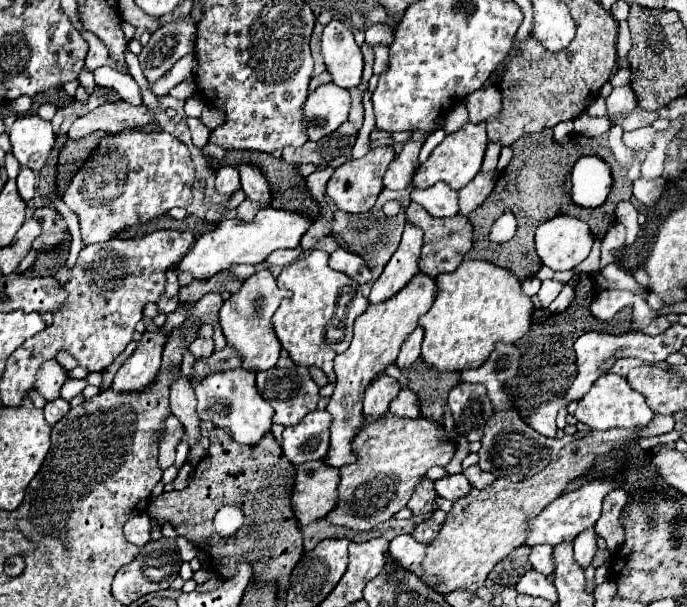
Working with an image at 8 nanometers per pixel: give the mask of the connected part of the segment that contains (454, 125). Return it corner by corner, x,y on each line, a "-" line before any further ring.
458,104
458,106
454,106
454,108
446,114
444,130
446,130
446,134
458,132
466,122
468,122
468,110
466,110
464,104

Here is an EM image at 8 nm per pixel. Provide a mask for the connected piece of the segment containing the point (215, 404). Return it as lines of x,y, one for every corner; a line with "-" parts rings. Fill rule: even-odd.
224,370
224,372
212,372
202,382
192,384
198,398
196,406
198,416
226,430
238,444
250,444
250,446
258,444
260,438
272,428
274,408
258,394
254,380
256,380
254,372

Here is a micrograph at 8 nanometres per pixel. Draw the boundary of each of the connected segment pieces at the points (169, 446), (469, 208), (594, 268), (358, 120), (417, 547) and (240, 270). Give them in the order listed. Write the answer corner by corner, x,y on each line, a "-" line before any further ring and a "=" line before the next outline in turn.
168,414
164,418
164,428
158,436
158,446
160,446
160,452
158,452
158,468
160,470
166,470
168,466
174,464
174,456
176,456
176,446
182,438
182,424
180,420
174,416
174,414
=
486,172
478,174
472,182
468,182
458,194
460,194
460,214
468,218
470,212
474,212
492,192
496,180
496,172
=
595,239
590,254
588,255
586,260
584,260
584,262
580,263
580,265
576,266
573,269
574,274
579,274
581,272
597,273
600,271
601,243
602,239
=
350,88
350,96
352,96
352,108
350,108
350,120
360,128
362,126
362,118
364,118
364,110
362,110
362,92
360,88
=
410,534
396,536
396,538
390,542
390,556
394,556
394,560
396,560
402,568
416,570
428,584
436,584
434,578
424,576
424,574
420,572
420,564
422,564
422,560
424,560
424,550
426,550
426,544
420,544
420,542
416,542
416,540
412,540
=
236,264
236,266
230,266
226,272
232,274
232,276
236,276
236,278
240,278
240,280
246,280
246,278
250,278
250,276
256,272
256,266
250,266
250,264

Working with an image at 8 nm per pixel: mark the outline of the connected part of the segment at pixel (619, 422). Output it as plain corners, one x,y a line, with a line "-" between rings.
602,374
588,394
578,402
574,412
576,420
586,424
592,430
610,430
610,428
644,428
654,420
654,412
648,408
640,392
630,390
628,382
618,374

